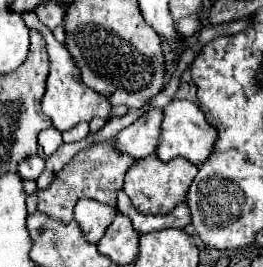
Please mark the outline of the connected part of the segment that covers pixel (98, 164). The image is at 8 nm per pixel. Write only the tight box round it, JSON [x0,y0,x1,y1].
[37,139,135,223]

